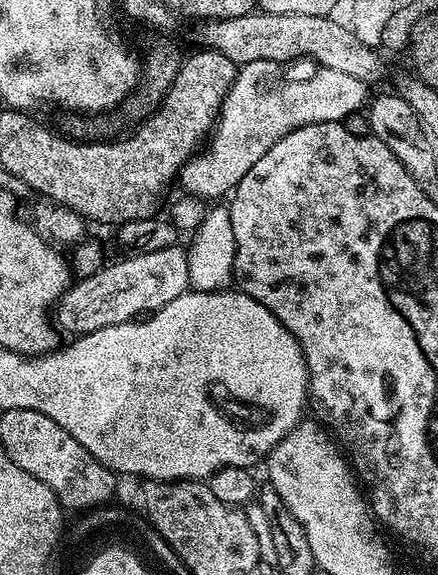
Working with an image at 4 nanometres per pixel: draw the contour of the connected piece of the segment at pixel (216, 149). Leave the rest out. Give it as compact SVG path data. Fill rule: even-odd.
M254 60L252 63L239 66L235 81L226 99L223 100L216 126L209 134L205 147L201 148L180 170L178 183L182 185L183 192L203 201L219 200L223 198L220 196L231 194L246 172L250 171L250 168L254 167L254 164L258 163L258 160L262 159L271 147L274 147L274 143L278 143L278 139L290 135L290 131L298 131L298 127L306 127L314 123L330 123L331 121L342 123L351 113L359 113L369 104L369 82L354 79L354 75L346 75L342 71L333 69L319 68L317 74L311 76L310 79L297 82L285 80L281 83L282 85L268 89L262 83L269 79L275 67L275 62L268 60Z

